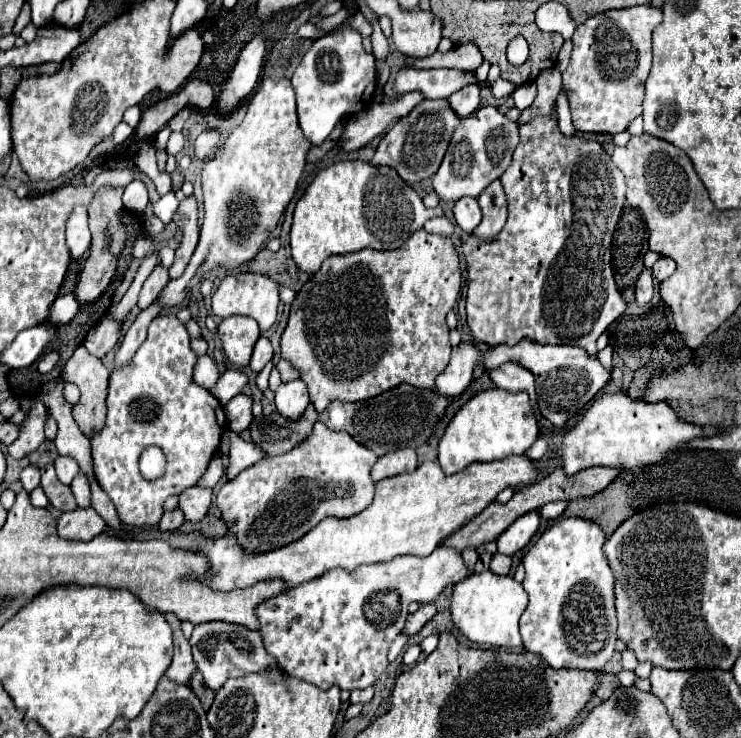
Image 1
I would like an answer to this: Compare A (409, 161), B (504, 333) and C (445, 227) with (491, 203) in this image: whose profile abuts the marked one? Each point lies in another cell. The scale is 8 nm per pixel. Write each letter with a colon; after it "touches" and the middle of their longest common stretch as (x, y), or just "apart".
A: apart
B: touches (506, 217)
C: apart

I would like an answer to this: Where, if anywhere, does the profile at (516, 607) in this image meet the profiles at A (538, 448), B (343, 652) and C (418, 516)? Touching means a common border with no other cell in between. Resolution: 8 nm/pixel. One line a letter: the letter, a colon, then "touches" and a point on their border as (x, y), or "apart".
A: apart
B: touches (460, 580)
C: apart

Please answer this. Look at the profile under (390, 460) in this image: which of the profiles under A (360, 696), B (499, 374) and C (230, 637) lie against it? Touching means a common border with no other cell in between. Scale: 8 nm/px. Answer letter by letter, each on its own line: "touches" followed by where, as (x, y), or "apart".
A: apart
B: apart
C: apart

